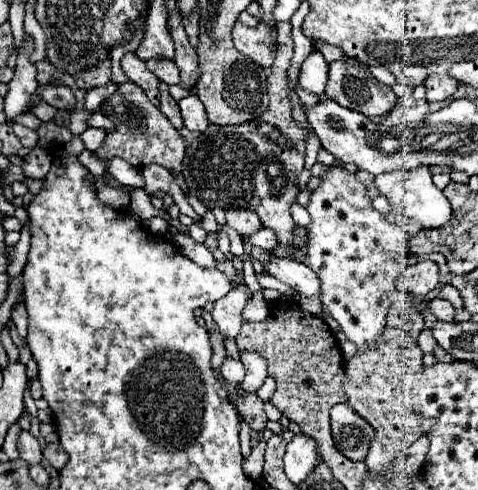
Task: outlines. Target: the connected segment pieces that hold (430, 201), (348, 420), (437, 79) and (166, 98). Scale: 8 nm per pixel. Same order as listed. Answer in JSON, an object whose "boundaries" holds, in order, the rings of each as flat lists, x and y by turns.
{"boundaries":[[[417,166,413,170,395,170,393,172,375,176,375,186,383,196,387,196,393,206,381,206,381,214,393,213,394,222,403,226,407,238,410,240,417,232,425,228,439,228,445,226,451,216,449,200,445,198,443,190,439,190,431,180,429,166]],[[335,404,331,408,331,432,337,450,345,458,353,462,365,460,373,430,347,404]],[[431,76,425,80,427,88,427,100,429,102,439,102,439,100,449,100,453,92,457,90,457,84,453,78,447,76]],[[159,82,159,94,161,94,161,104,159,104,159,110,169,118,169,122,181,130,183,128,183,122,181,122,181,114,179,114,179,106,177,102,171,98,171,94,167,92,169,86,165,82]]]}

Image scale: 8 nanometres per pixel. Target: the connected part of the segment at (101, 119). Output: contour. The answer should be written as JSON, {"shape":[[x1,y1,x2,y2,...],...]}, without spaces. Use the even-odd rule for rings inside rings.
{"shape":[[93,114,89,118,89,126,97,126,97,128,105,128,107,132,115,132,115,124,109,118,105,118,103,114]]}

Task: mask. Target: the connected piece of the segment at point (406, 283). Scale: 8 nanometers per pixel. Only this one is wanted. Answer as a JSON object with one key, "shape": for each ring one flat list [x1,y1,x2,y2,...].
{"shape":[[421,260,413,266,407,266,395,280,395,288,403,294,425,296,439,284,439,266,431,260]]}

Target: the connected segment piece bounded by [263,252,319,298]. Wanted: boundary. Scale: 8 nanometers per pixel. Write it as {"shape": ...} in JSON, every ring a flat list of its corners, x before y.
{"shape":[[269,252,269,254,271,254,269,260,263,262,267,274,289,284,301,296,309,296,309,298,319,296,319,278,315,278,315,274,311,274,309,266,305,266,303,262,291,260,291,258,275,256,273,252]]}

